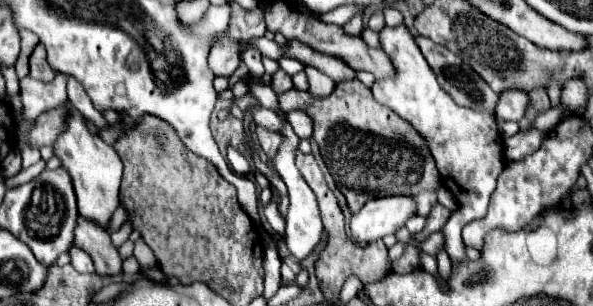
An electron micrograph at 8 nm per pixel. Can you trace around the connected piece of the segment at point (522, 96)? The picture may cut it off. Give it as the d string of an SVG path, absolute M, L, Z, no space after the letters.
M504 90L498 98L496 116L500 114L502 120L520 120L528 106L528 94L522 90Z

